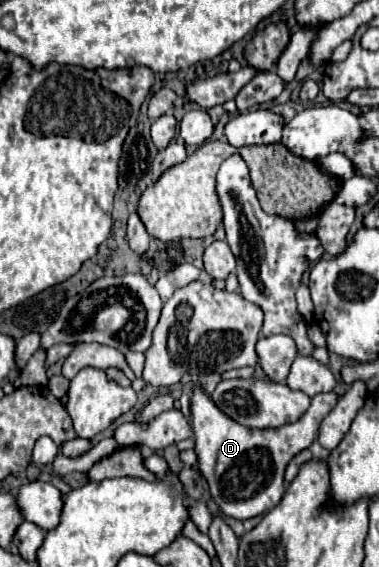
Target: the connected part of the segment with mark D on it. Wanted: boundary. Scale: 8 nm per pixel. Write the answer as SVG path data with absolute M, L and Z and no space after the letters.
M195 387L191 399L191 427L195 435L195 453L199 459L201 475L207 479L211 499L217 503L221 513L235 519L251 519L273 509L285 493L283 475L287 463L315 441L319 423L337 405L337 401L339 395L335 391L319 393L317 397L313 397L311 407L297 423L283 425L277 429L255 431L223 415L209 399L209 395L201 387Z

